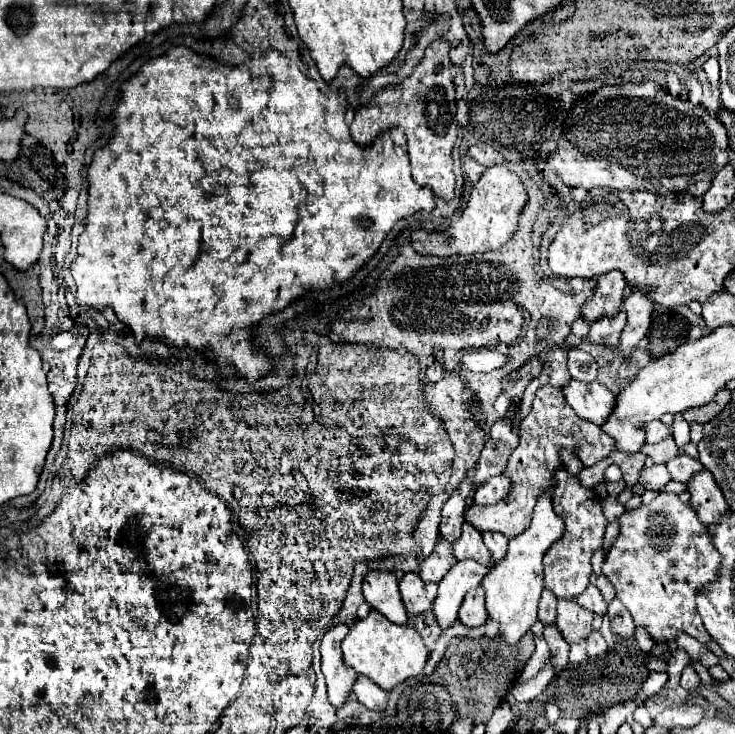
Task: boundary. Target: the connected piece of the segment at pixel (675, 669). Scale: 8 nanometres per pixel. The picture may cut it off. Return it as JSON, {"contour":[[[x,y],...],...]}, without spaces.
{"contour":[[[677,649],[673,651],[673,657],[667,661],[667,673],[669,673],[669,681],[665,685],[665,689],[675,689],[679,687],[679,677],[683,673],[683,669],[691,665],[691,657],[683,651],[683,649]]]}

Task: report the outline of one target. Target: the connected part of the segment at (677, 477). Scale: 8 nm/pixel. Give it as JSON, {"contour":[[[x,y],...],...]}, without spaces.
{"contour":[[[685,453],[675,457],[675,459],[671,459],[667,463],[667,469],[673,475],[673,481],[683,481],[683,483],[687,483],[693,475],[697,475],[697,471],[703,471],[701,461],[693,459],[693,457],[685,455]]]}

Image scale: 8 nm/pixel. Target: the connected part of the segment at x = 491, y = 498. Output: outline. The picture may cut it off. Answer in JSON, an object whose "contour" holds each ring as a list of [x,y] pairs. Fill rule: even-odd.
{"contour":[[[497,475],[497,477],[489,479],[489,483],[485,483],[483,487],[477,489],[475,503],[477,505],[493,505],[493,503],[501,501],[507,495],[509,487],[511,487],[511,481],[503,475]]]}

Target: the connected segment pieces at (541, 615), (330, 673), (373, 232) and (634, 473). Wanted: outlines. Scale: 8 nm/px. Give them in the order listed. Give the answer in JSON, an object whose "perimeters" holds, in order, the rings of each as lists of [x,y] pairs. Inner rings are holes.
{"perimeters":[[[[543,589],[543,595],[541,595],[541,601],[539,601],[539,613],[537,613],[537,619],[543,623],[543,625],[551,625],[557,617],[555,613],[555,607],[557,607],[557,597],[553,593],[549,593],[547,589]]],[[[345,623],[331,627],[321,641],[321,671],[327,679],[327,697],[333,707],[343,707],[353,691],[357,673],[343,663],[341,641],[349,627]]],[[[171,47],[163,57],[151,59],[135,77],[123,85],[121,91],[123,93],[117,113],[111,119],[115,125],[115,137],[109,141],[109,145],[95,153],[95,159],[89,167],[87,227],[79,235],[79,255],[69,269],[77,283],[79,307],[95,311],[111,307],[115,317],[133,331],[137,345],[143,337],[161,337],[167,345],[191,347],[199,351],[217,367],[233,365],[235,373],[249,383],[263,379],[269,375],[273,361],[269,355],[259,353],[253,329],[257,329],[265,317],[283,311],[309,291],[345,285],[377,253],[383,239],[399,219],[417,211],[431,213],[435,207],[431,189],[419,187],[411,175],[407,139],[401,127],[393,127],[391,131],[381,133],[381,137],[367,149],[357,147],[345,123],[345,93],[337,93],[325,83],[321,91],[315,81],[303,77],[297,65],[291,65],[291,61],[278,51],[260,53],[250,61],[249,67],[221,67],[213,59],[197,55],[189,47]]],[[[624,452],[627,457],[624,456],[623,461],[618,462],[617,466],[621,467],[623,471],[623,481],[627,485],[627,489],[633,489],[637,479],[639,479],[639,473],[643,469],[643,463],[645,463],[645,455],[643,453],[637,453],[637,455],[631,455]]]]}

